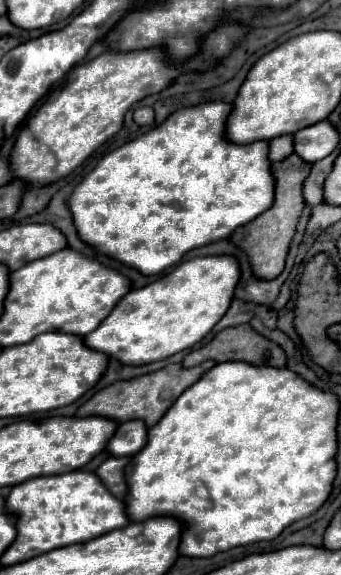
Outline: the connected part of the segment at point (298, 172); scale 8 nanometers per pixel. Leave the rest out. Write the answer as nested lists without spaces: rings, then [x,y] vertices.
[[[291,154],[289,158],[277,162],[277,166],[273,166],[273,174],[275,174],[275,202],[273,202],[273,206],[267,212],[263,212],[261,216],[257,216],[255,220],[251,220],[249,224],[237,228],[231,236],[231,242],[249,254],[253,272],[259,278],[265,278],[265,280],[277,278],[285,268],[289,244],[297,232],[297,222],[307,206],[307,202],[303,198],[303,182],[309,176],[309,172],[311,172],[311,164],[305,162],[303,158],[299,158],[297,154]]]

